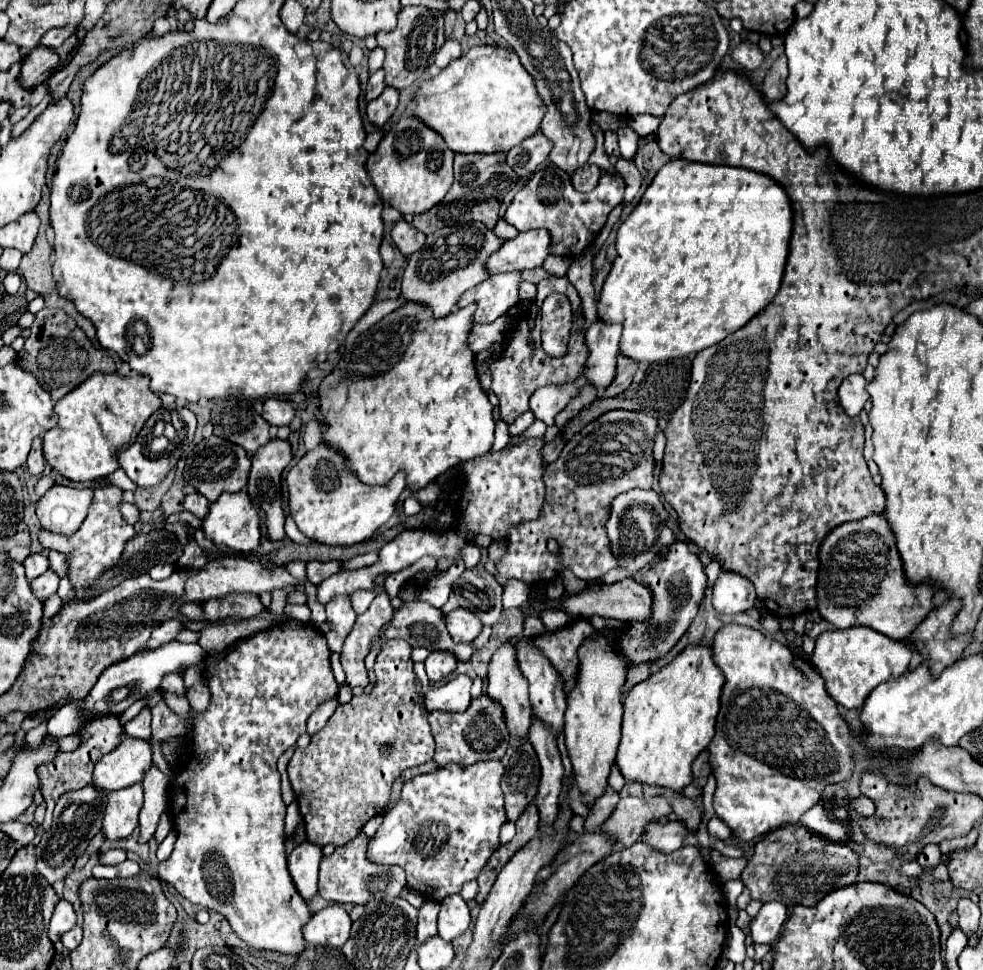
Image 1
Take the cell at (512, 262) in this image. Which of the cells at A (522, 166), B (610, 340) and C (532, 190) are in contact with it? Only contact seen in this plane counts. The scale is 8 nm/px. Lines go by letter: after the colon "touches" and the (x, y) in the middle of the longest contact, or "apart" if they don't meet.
A: apart
B: apart
C: touches (544, 229)

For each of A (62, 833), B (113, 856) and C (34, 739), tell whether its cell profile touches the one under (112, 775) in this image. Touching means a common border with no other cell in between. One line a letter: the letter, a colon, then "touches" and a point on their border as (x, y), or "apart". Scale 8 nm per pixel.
A: touches (98, 788)
B: apart
C: apart

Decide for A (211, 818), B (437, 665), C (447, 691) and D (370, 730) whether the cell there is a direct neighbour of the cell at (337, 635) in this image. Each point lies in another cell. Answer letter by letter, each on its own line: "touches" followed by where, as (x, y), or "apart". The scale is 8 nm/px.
A: touches (327, 643)
B: apart
C: apart
D: apart

